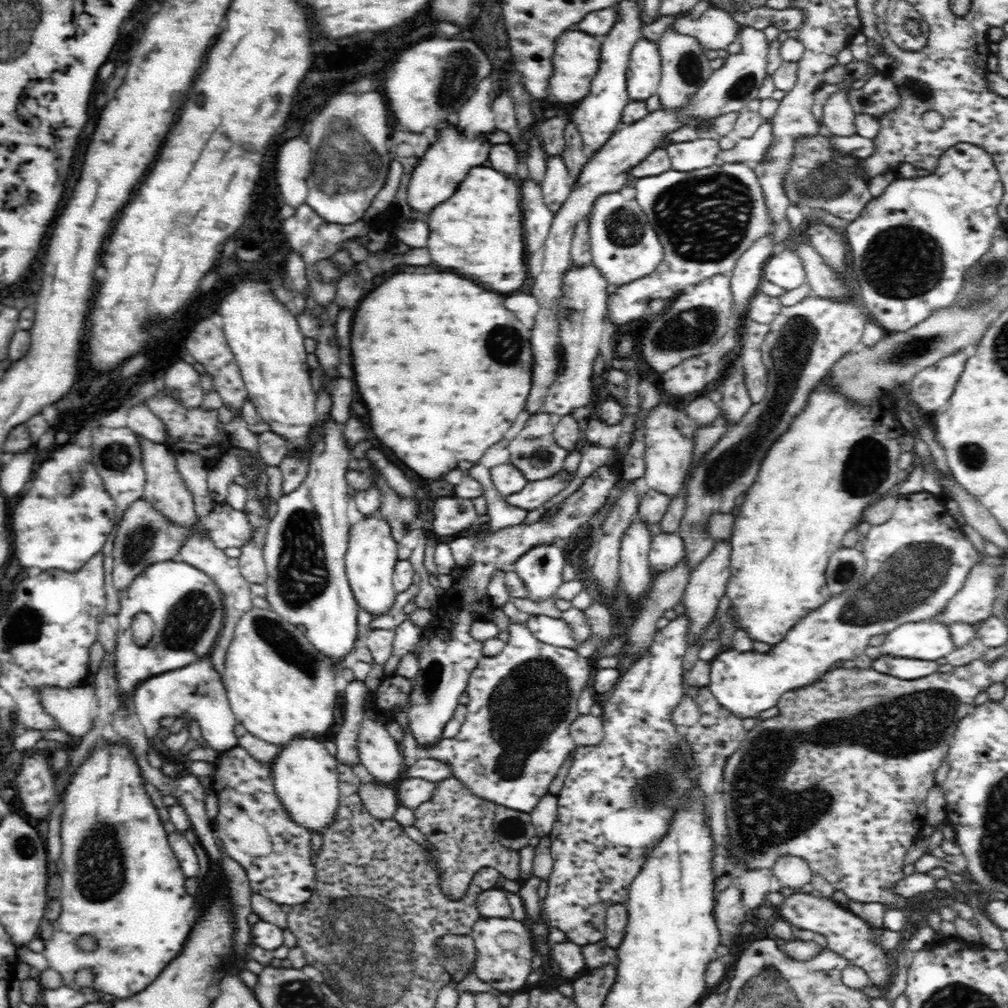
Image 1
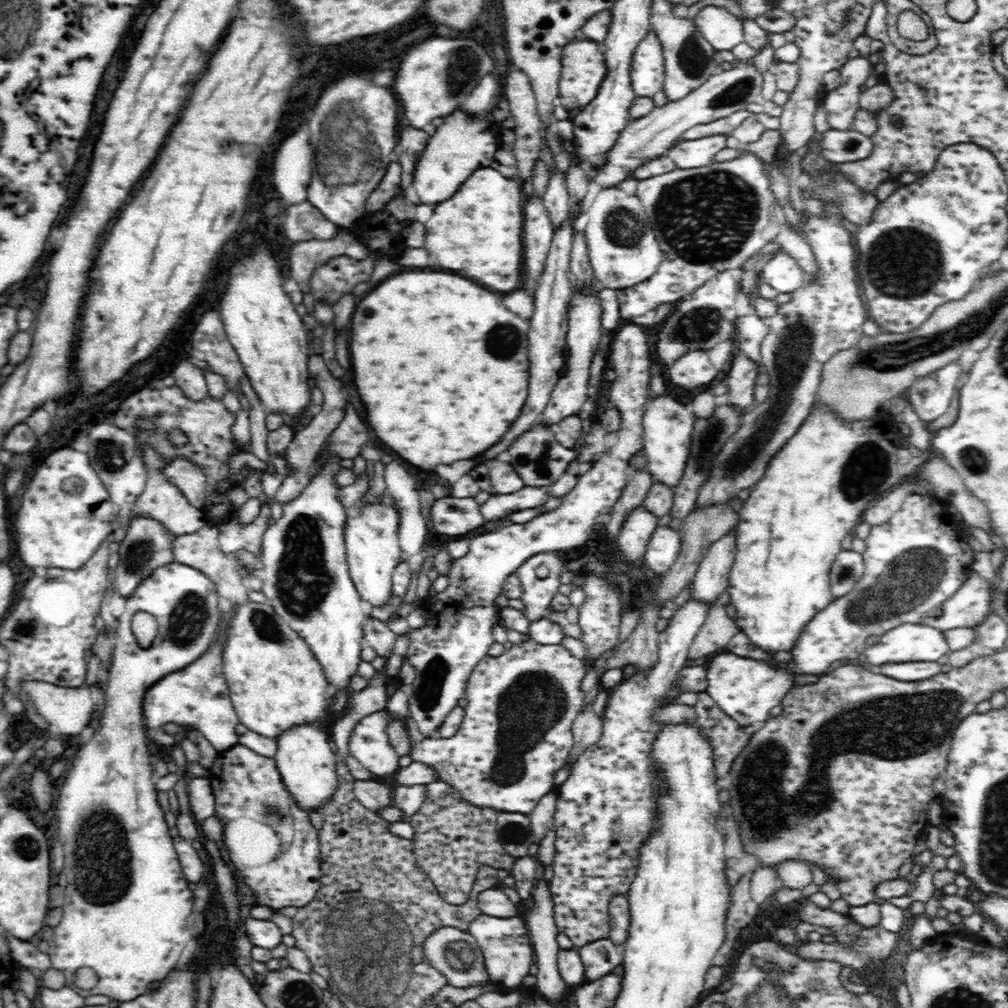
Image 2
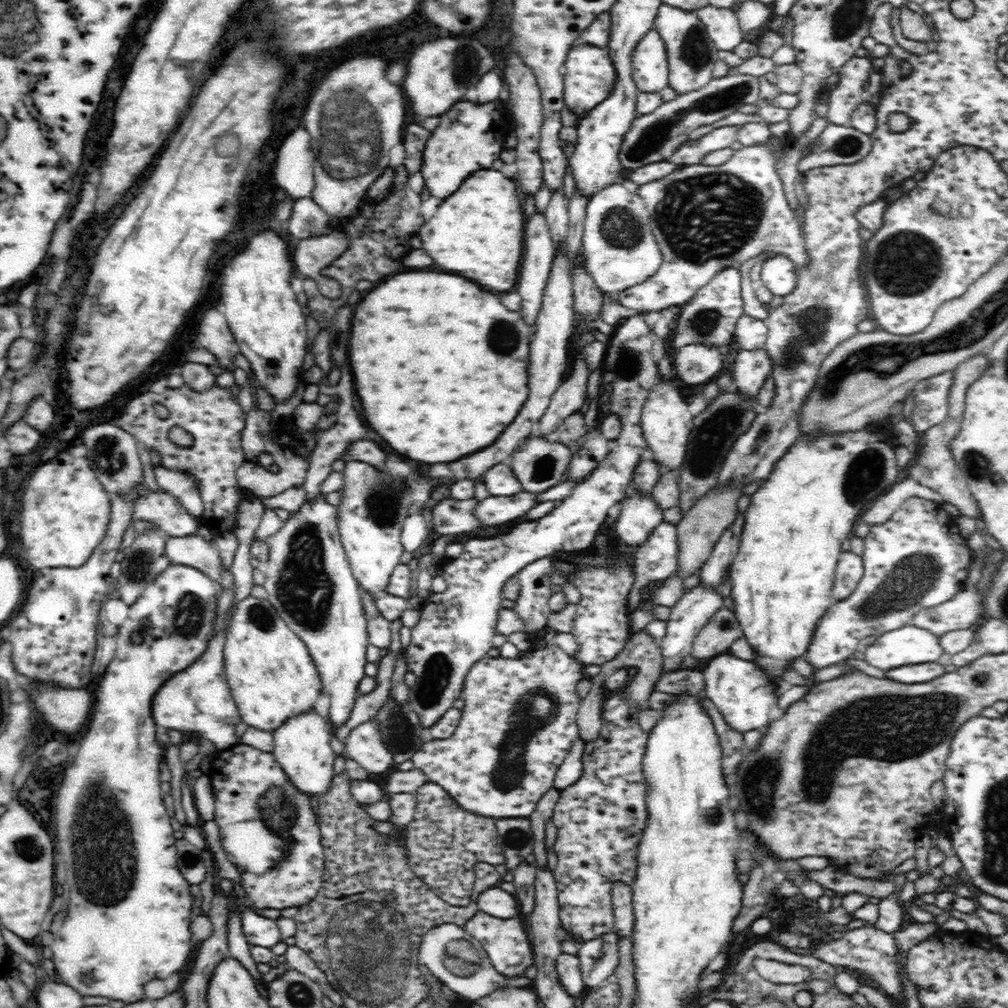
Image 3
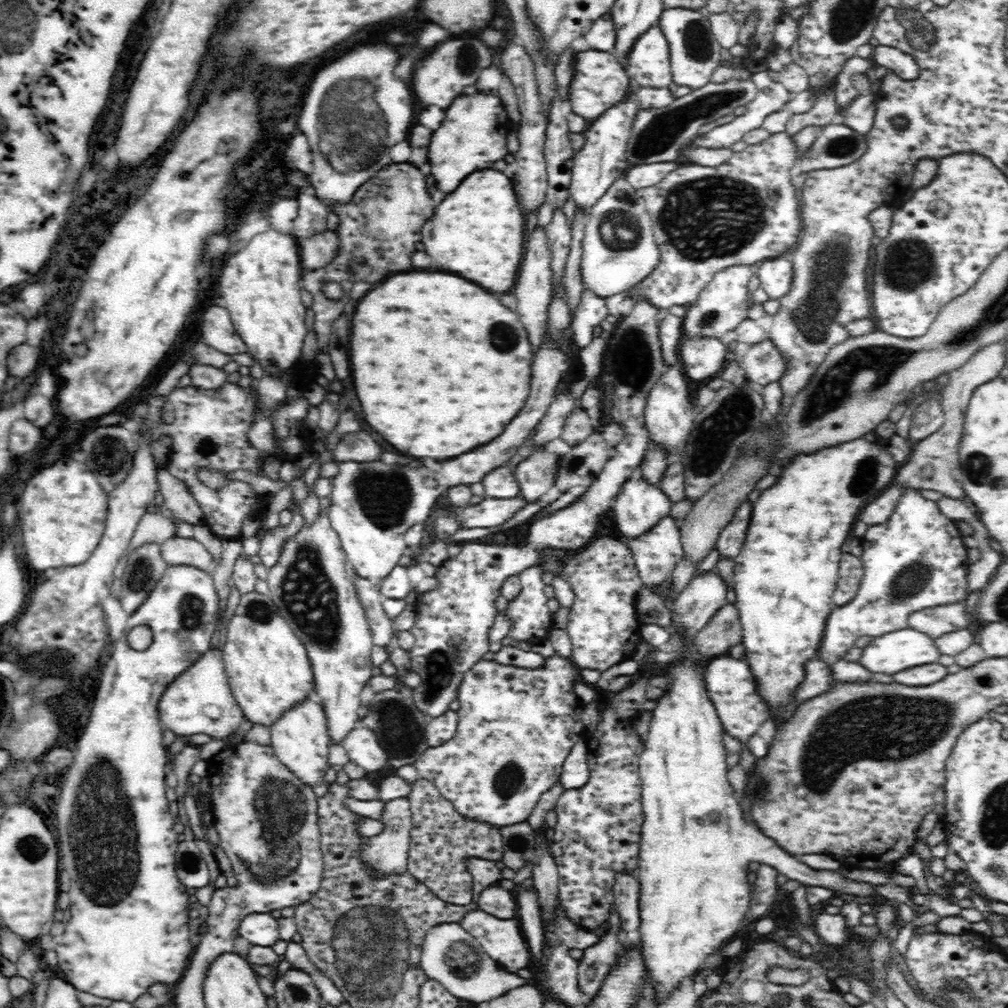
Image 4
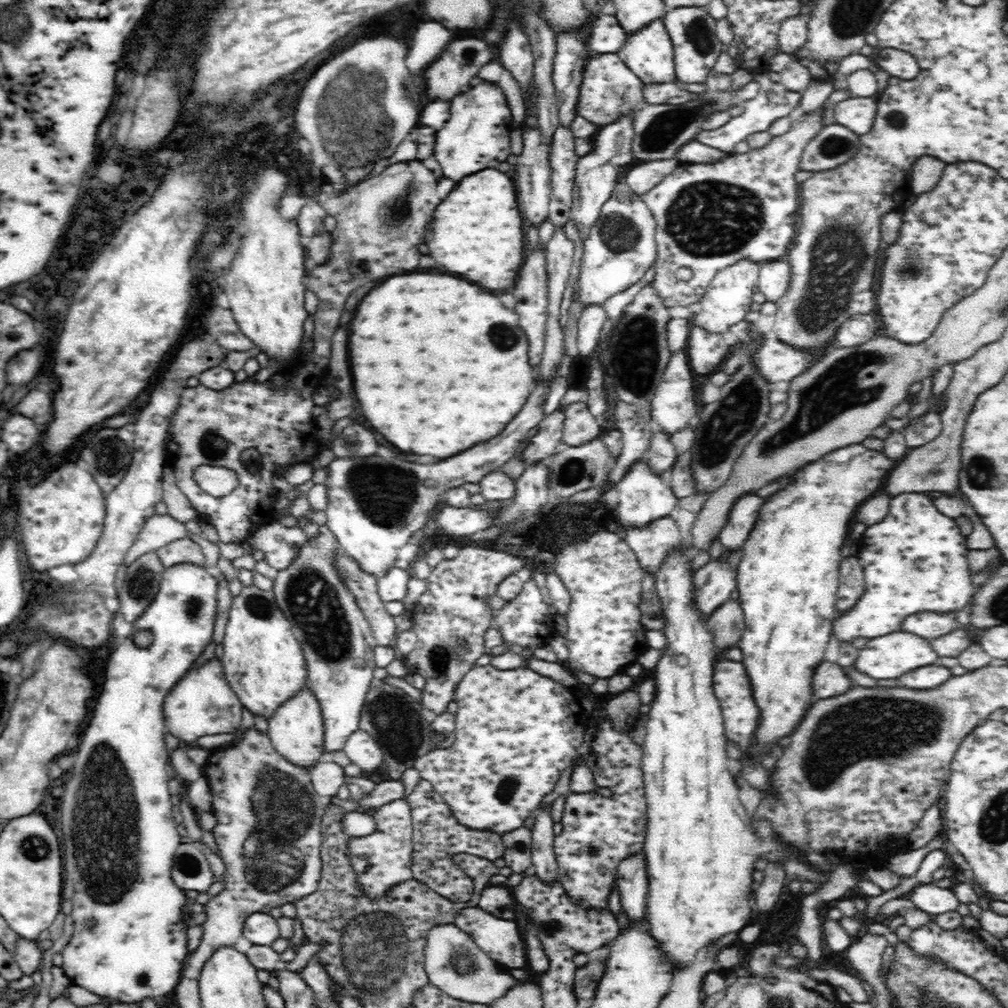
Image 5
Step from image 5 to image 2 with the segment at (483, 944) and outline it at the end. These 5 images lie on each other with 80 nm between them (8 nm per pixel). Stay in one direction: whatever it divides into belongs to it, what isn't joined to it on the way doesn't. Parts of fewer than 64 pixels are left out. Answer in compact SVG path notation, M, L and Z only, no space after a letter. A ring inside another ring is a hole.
M480 913L470 924L468 933L476 939L484 958L488 979L497 989L512 990L523 984L524 978L530 975L530 966L535 963L534 950L524 917L495 918Z

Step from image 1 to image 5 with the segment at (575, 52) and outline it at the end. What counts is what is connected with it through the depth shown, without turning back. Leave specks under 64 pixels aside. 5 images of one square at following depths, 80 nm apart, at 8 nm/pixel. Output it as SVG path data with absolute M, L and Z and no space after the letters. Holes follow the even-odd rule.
M617 53L591 54L586 58L581 88L578 89L576 114L595 125L606 125L620 116L632 116L642 104L642 89L646 86L625 65Z

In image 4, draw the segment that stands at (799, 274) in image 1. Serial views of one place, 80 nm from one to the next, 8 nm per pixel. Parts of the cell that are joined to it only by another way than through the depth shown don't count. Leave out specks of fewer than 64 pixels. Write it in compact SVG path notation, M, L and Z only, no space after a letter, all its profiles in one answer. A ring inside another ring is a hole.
M787 256L768 259L757 267L760 286L768 293L770 299L779 300L791 289L793 262Z

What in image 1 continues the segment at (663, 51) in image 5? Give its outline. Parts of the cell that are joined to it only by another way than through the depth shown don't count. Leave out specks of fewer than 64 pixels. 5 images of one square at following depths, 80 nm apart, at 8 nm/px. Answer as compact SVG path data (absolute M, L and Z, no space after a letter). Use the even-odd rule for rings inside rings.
M638 39L630 50L627 72L627 88L631 101L646 101L659 88L661 58L657 42Z

